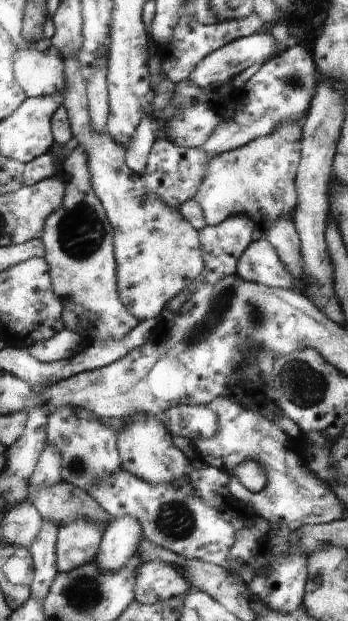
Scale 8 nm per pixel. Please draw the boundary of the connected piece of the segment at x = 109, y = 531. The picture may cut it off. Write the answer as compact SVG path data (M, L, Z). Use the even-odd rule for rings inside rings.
M134 517L112 519L106 525L96 563L112 572L124 568L143 541L143 527Z

